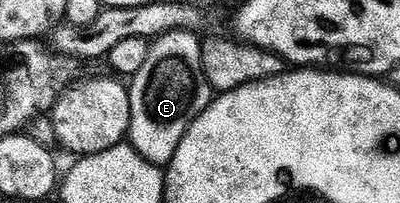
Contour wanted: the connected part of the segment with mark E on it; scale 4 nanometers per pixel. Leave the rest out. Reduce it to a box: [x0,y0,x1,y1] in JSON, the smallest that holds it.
[129,32,213,164]

